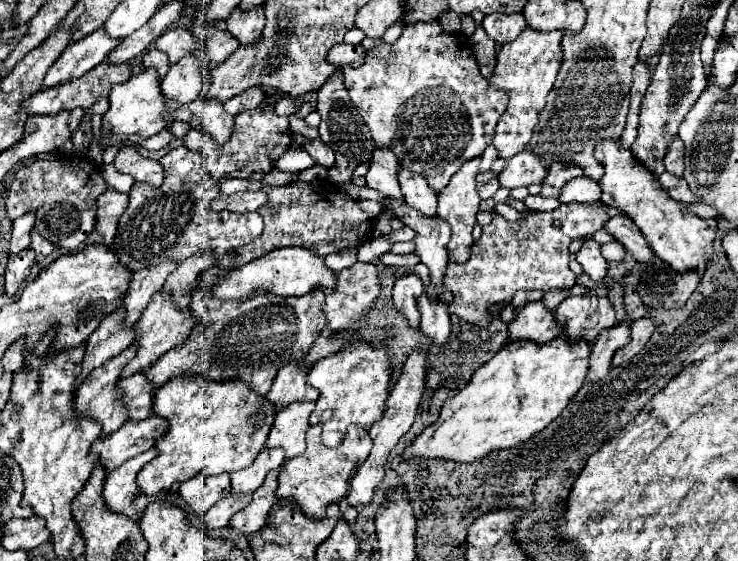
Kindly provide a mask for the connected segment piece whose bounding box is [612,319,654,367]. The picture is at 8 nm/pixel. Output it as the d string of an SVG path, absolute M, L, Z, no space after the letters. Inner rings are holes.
M634 319L632 321L632 341L626 347L622 347L620 351L616 351L616 355L612 359L612 367L618 367L620 363L624 363L624 361L632 359L636 353L640 353L652 333L654 333L652 319Z

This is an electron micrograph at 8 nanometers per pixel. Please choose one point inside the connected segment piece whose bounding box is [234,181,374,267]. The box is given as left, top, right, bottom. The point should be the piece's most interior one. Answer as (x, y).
(317, 214)

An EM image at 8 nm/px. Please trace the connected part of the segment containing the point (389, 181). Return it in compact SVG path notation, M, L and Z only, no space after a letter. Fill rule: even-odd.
M378 147L372 153L370 169L366 173L366 185L384 193L390 199L404 201L404 195L402 195L398 179L396 179L396 171L398 171L398 159L392 153L392 149Z

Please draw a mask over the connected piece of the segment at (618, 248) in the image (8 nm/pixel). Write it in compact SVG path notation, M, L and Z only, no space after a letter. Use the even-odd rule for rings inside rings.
M612 241L610 243L606 243L606 245L602 245L602 251L604 251L604 257L606 257L608 261L622 259L622 257L624 257L624 253L626 253L624 245L618 241Z

